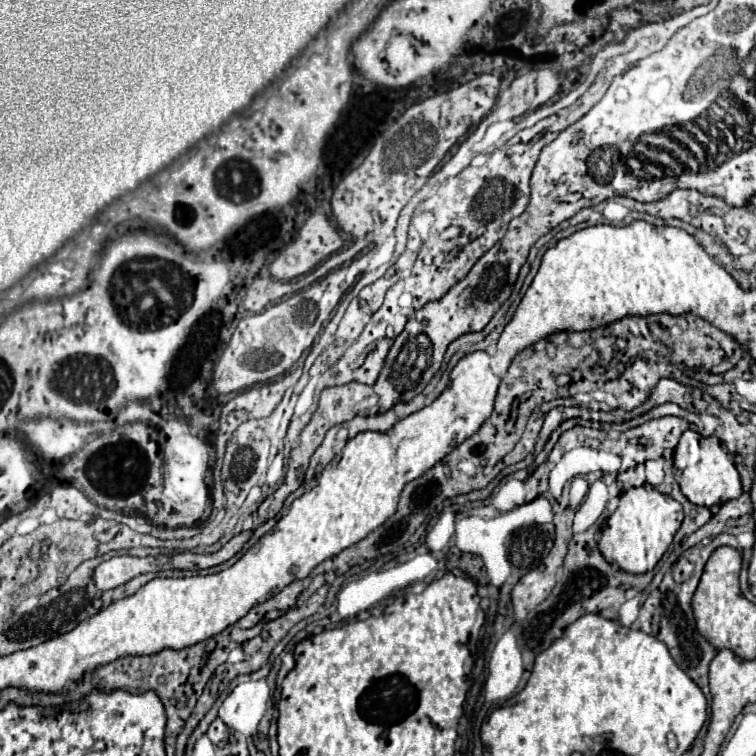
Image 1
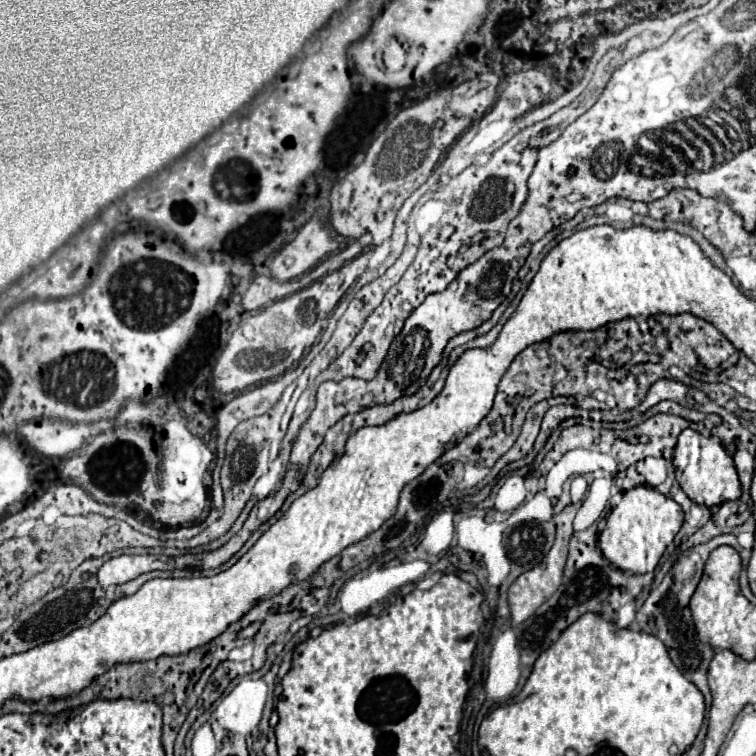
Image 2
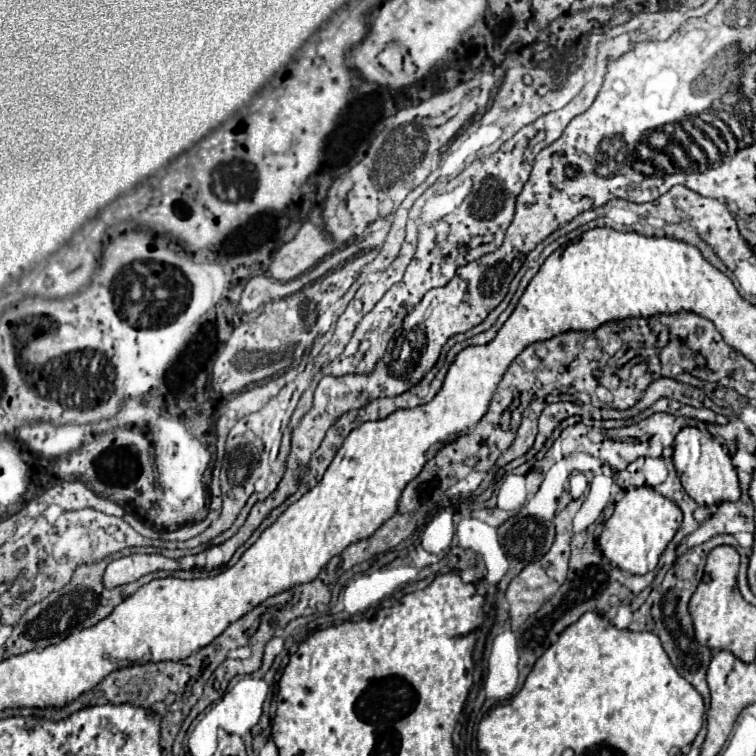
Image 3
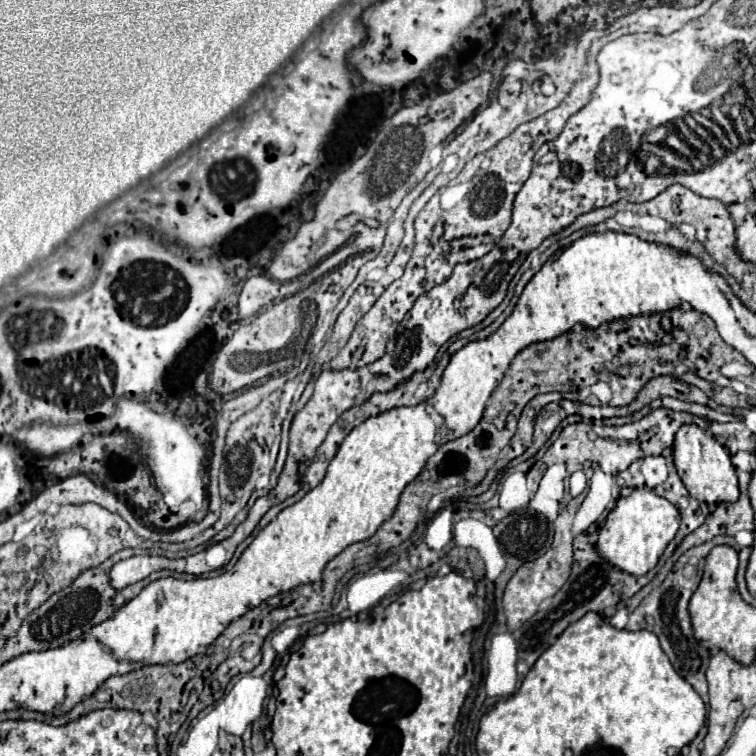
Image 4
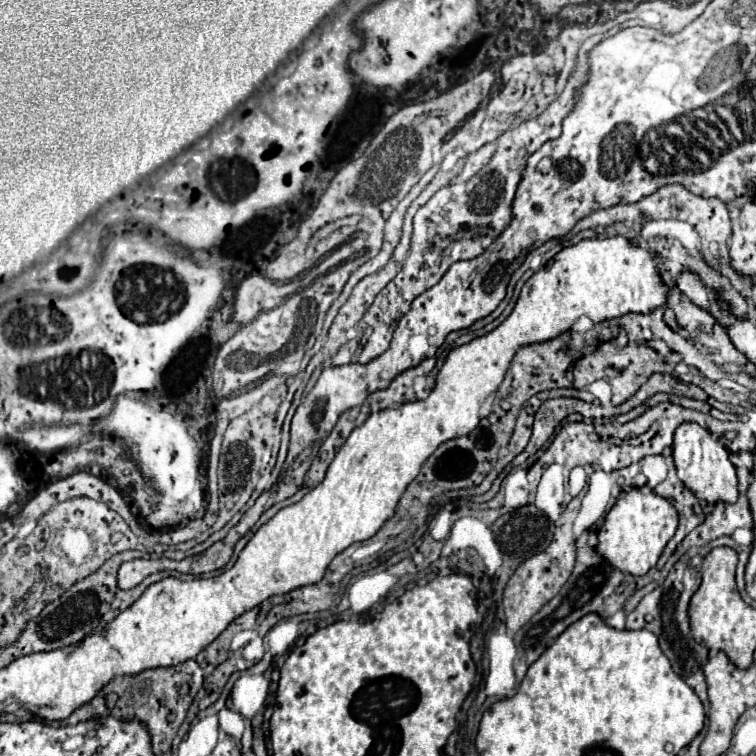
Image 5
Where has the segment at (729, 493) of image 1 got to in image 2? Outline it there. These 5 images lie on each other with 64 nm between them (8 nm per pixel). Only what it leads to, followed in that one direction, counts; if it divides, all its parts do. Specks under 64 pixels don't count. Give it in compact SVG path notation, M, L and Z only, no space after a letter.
M686 428L678 436L678 444L674 448L674 468L676 480L680 482L686 496L700 506L718 506L728 500L740 498L740 480L732 456L724 450L718 436L702 436L700 432Z

